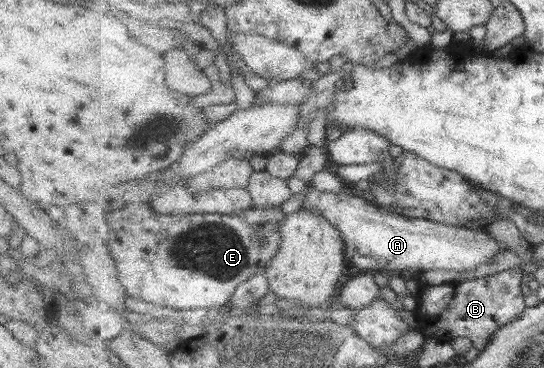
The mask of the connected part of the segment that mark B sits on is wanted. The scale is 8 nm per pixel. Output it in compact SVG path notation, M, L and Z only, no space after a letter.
M520 266L504 271L500 276L483 277L470 282L450 281L439 285L421 284L417 308L415 310L418 328L426 331L426 337L433 337L437 341L450 343L456 337L467 337L480 352L484 351L497 331L505 325L514 323L527 310L524 293L522 293L522 269Z

